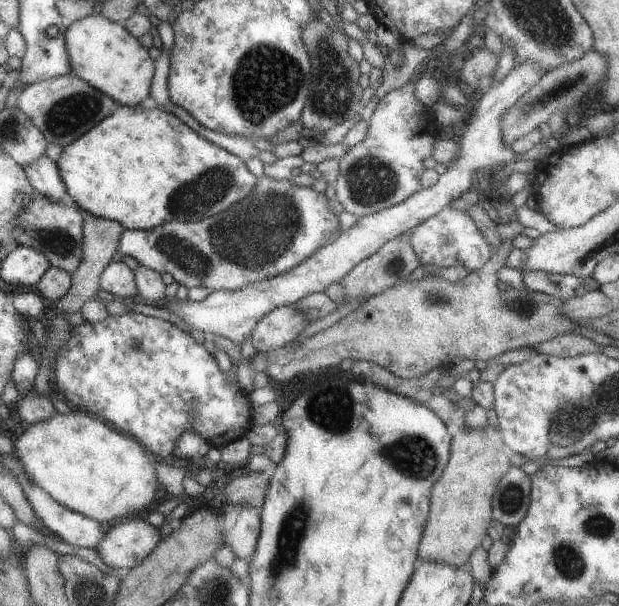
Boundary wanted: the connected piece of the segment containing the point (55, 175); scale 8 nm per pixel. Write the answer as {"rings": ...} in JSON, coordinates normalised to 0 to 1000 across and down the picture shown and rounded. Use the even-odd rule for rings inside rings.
{"rings":[[[73,254],[42,272],[39,284],[55,312],[53,325],[74,325],[89,333],[99,333],[102,325],[108,325],[92,271]]]}

